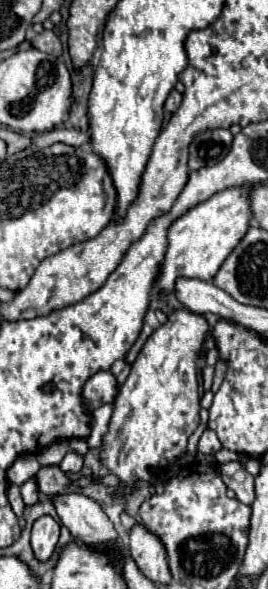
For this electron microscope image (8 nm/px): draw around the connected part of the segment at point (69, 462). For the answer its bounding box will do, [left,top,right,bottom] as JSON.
[59,452,83,472]

